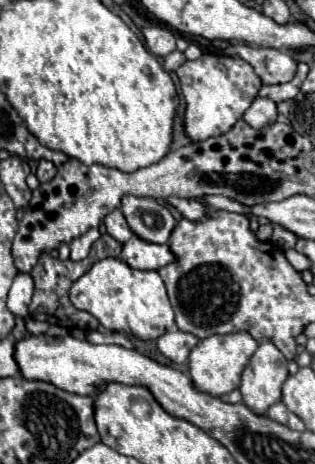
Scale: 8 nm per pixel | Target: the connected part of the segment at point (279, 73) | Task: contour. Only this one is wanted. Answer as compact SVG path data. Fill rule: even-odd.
M234 44L234 46L228 46L224 52L228 56L238 56L250 62L264 84L284 84L284 82L290 82L296 74L296 60L282 50Z

